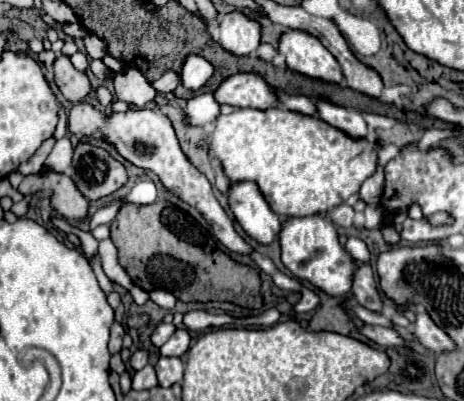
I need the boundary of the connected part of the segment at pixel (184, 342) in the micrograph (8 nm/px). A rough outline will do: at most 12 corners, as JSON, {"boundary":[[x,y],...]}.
{"boundary":[[177,329],[159,347],[163,357],[181,357],[189,349],[187,329]]}

